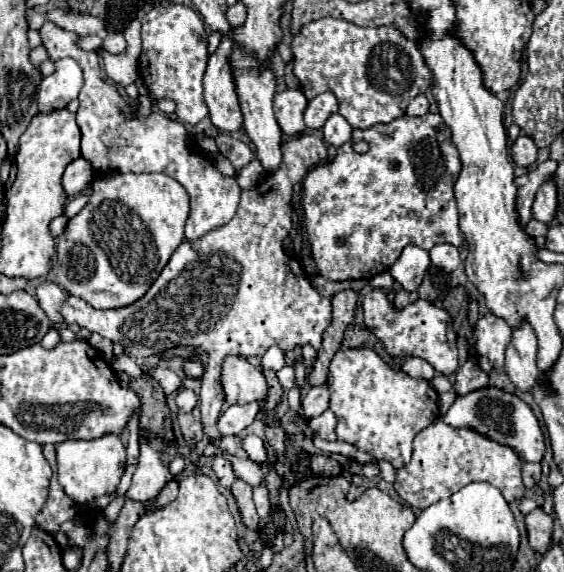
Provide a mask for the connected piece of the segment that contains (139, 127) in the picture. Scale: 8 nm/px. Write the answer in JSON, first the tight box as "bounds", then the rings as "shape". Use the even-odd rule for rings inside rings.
{"bounds":[39,20,241,242],"shape":[[[49,20],[41,26],[39,34],[51,60],[71,56],[83,68],[85,84],[79,92],[79,110],[75,118],[77,126],[81,128],[81,158],[85,158],[91,164],[95,174],[163,172],[179,180],[191,196],[191,214],[185,224],[187,242],[199,240],[203,234],[227,224],[233,218],[241,194],[237,180],[223,176],[209,156],[197,152],[191,134],[187,132],[183,122],[173,120],[171,116],[159,110],[153,110],[145,118],[127,118],[125,112],[133,112],[133,102],[127,96],[121,96],[115,86],[105,84],[101,80],[99,54],[81,50],[77,46],[81,38],[79,34],[63,30]]]}

